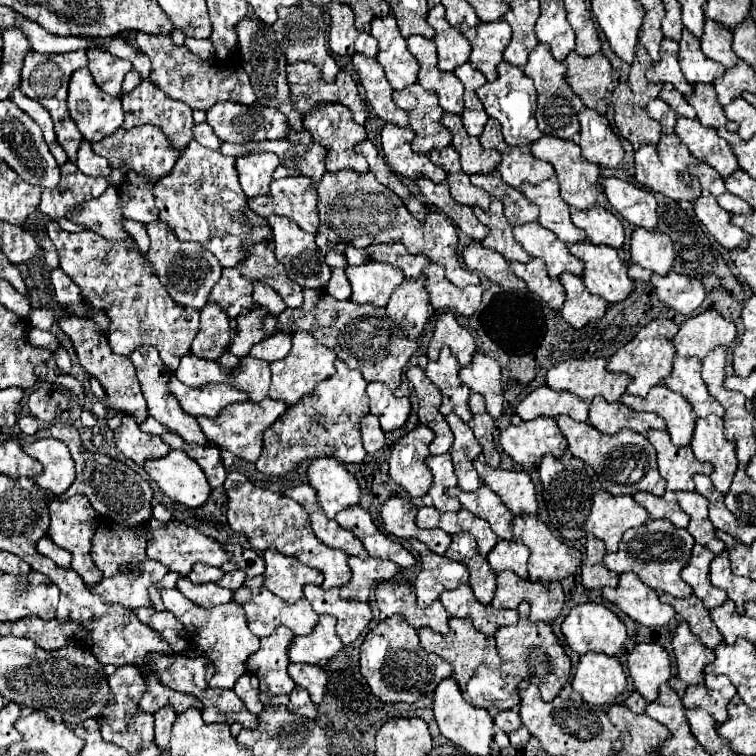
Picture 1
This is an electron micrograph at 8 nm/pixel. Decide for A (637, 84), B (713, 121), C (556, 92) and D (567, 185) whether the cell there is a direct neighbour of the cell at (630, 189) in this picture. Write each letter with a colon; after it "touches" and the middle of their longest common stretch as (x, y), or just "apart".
A: apart
B: apart
C: apart
D: touches (599, 183)

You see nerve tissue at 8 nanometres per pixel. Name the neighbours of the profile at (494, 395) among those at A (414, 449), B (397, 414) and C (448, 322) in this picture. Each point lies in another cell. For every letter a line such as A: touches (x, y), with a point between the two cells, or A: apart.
A: apart
B: apart
C: touches (471, 359)

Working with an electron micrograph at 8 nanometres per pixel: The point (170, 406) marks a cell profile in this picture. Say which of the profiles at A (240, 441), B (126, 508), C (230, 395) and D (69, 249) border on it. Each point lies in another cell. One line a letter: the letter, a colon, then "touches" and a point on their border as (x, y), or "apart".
A: touches (202, 431)
B: apart
C: touches (178, 400)
D: touches (144, 346)

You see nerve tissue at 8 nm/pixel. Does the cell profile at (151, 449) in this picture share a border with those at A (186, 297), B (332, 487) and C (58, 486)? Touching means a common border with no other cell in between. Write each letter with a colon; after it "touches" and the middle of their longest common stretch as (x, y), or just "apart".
A: apart
B: apart
C: apart

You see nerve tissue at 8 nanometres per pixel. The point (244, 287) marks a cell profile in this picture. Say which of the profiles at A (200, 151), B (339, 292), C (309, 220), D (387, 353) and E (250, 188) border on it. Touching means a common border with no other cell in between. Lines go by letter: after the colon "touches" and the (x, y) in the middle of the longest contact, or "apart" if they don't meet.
A: touches (248, 253)
B: apart
C: apart
D: touches (302, 302)
E: apart

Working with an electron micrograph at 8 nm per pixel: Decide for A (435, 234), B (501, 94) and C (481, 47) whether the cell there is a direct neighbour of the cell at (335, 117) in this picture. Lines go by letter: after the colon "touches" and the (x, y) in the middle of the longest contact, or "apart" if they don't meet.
A: touches (349, 168)
B: apart
C: apart

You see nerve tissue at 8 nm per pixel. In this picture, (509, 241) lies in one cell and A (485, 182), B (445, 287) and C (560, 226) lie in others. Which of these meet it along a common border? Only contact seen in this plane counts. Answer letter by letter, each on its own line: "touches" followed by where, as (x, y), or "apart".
A: touches (503, 211)
B: apart
C: apart

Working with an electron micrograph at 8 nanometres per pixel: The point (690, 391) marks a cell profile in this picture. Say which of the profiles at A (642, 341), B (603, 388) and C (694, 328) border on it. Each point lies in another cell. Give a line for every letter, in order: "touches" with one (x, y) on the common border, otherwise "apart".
A: touches (672, 369)
B: apart
C: touches (689, 357)

